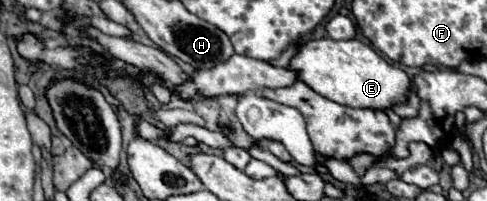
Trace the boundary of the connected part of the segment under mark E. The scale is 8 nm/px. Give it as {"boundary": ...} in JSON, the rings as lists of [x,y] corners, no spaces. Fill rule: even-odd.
{"boundary":[[[313,39],[307,45],[301,45],[301,51],[291,59],[289,67],[299,71],[299,79],[323,97],[357,109],[387,111],[393,105],[405,105],[411,91],[409,75],[403,69],[387,63],[375,49],[359,39]]]}

